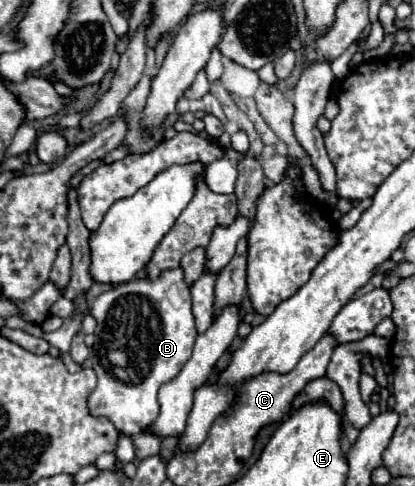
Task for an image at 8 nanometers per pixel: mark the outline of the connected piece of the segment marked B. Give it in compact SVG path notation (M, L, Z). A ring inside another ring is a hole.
M176 267L162 271L156 279L142 277L114 285L94 301L90 313L96 319L96 343L90 349L90 363L98 375L98 385L88 397L88 409L92 415L108 417L120 433L136 435L158 417L158 389L162 383L172 381L172 377L176 377L188 361L198 335L194 327L190 287L184 281L184 271Z

